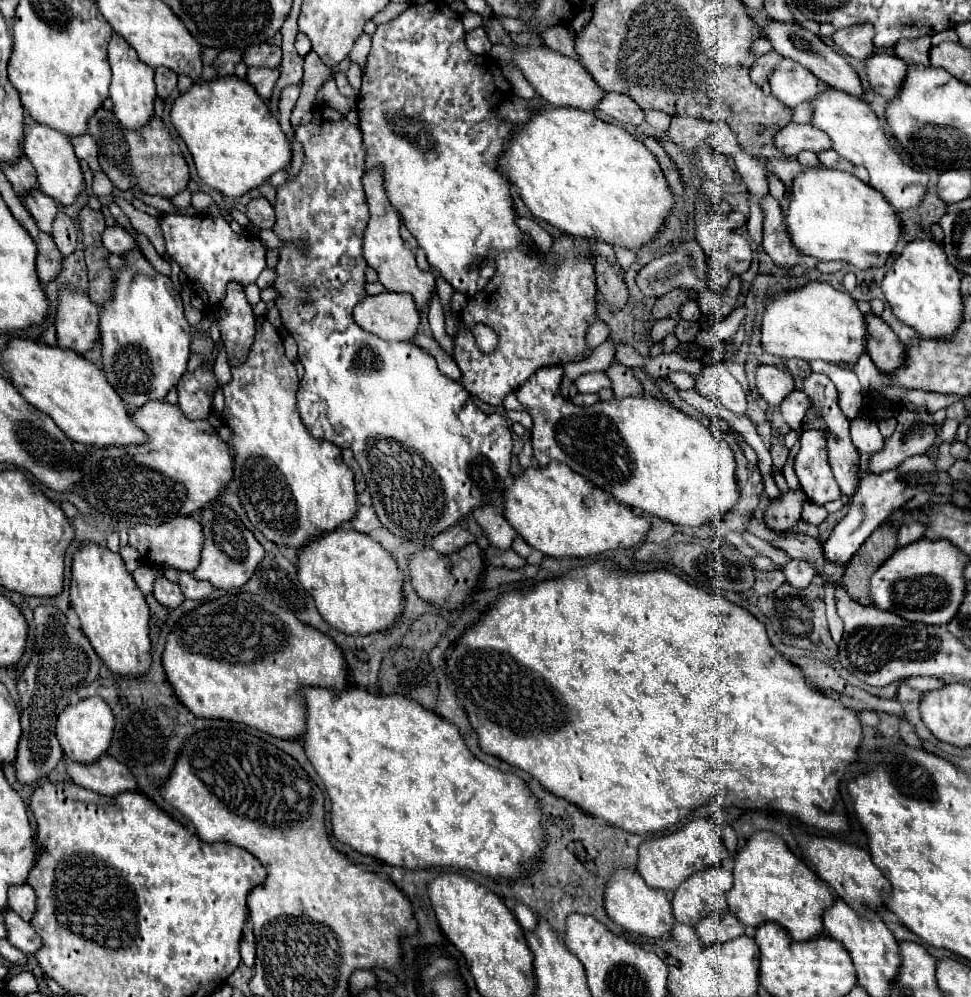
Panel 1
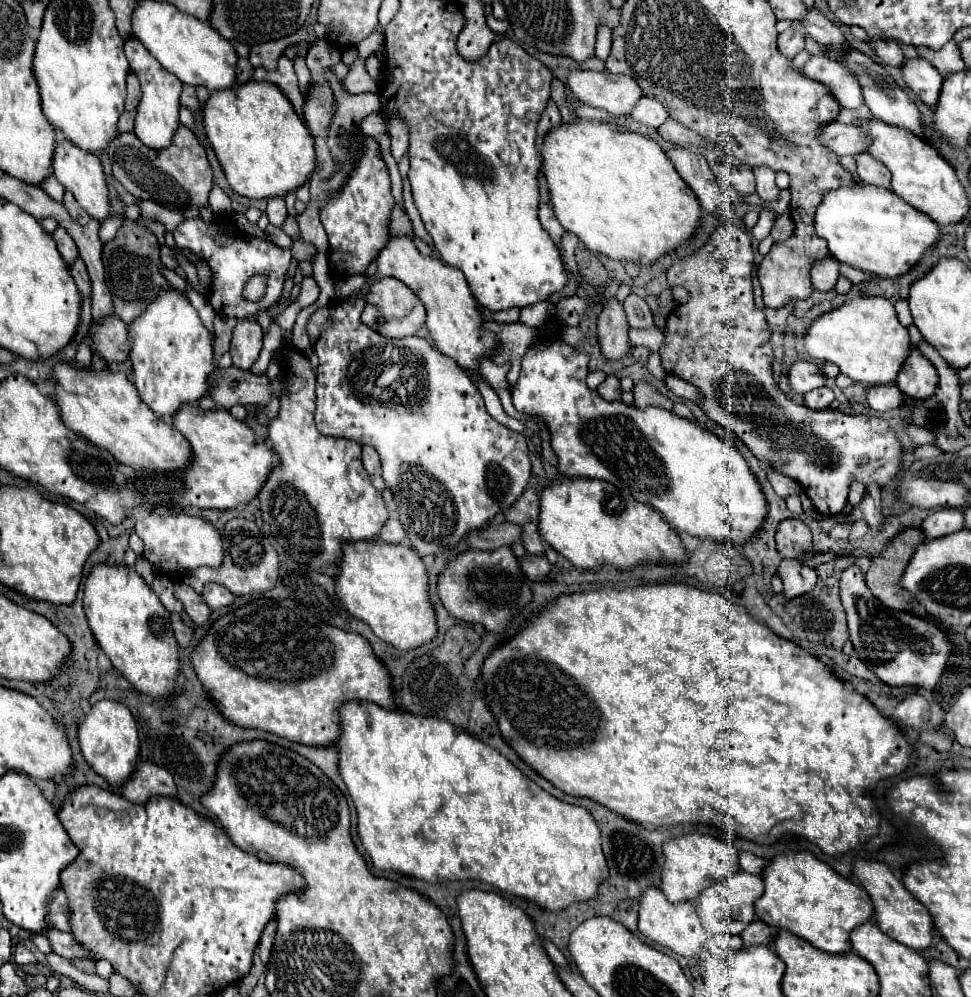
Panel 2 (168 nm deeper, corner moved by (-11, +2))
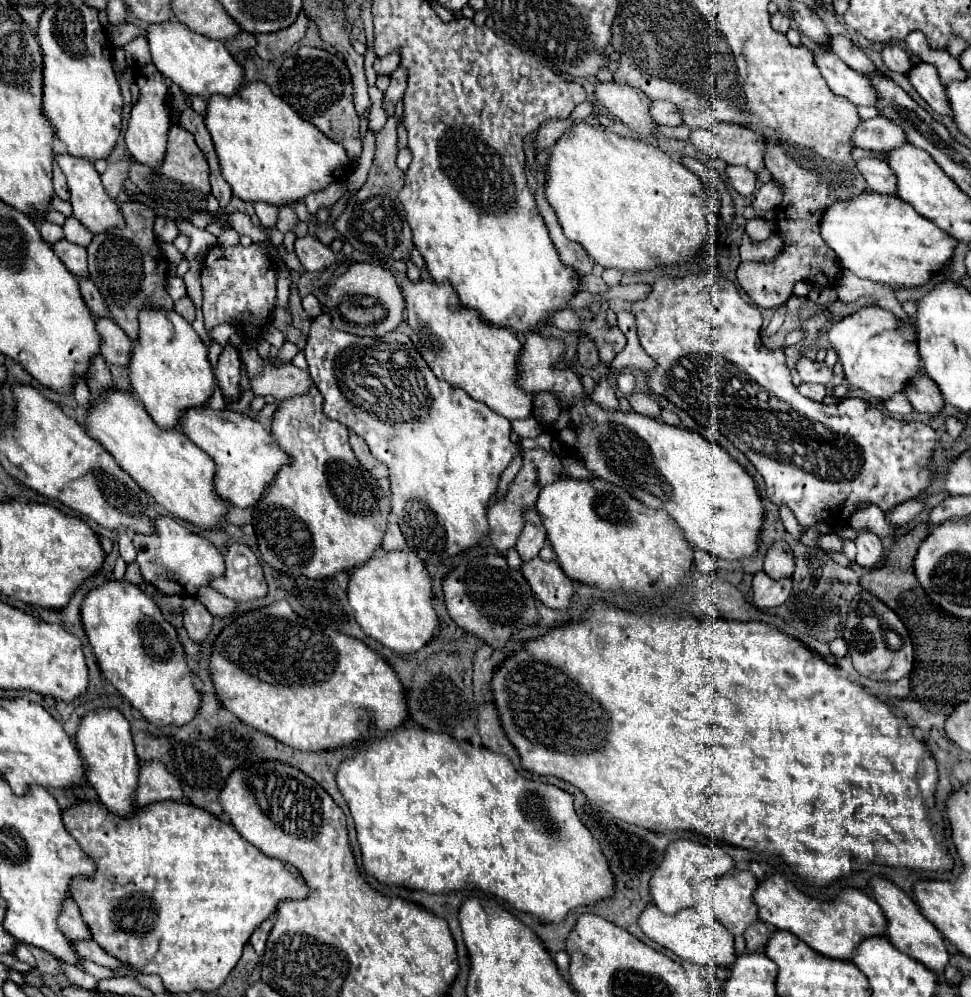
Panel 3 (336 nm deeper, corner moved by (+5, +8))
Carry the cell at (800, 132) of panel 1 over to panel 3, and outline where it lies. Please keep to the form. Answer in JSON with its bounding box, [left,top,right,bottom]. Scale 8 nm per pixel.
[854,116,908,152]

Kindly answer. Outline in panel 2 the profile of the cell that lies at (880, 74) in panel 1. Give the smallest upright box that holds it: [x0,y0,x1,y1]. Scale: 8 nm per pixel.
[900,58,944,106]

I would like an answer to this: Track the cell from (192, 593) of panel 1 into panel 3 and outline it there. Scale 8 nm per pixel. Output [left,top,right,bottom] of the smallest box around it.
[196,586,238,618]

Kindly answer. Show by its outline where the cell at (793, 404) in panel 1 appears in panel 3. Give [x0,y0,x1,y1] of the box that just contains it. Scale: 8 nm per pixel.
[798,384,828,402]

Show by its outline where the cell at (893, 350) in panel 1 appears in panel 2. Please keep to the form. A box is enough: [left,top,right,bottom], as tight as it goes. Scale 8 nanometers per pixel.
[896,346,938,400]

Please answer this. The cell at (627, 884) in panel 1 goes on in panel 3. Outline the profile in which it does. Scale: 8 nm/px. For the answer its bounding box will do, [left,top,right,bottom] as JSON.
[640,904,736,968]

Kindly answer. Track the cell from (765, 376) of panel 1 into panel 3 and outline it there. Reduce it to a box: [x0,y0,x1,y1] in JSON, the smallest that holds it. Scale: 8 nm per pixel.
[796,358,834,384]

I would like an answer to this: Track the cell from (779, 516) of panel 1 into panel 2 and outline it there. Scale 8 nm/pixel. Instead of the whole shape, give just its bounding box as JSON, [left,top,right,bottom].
[776,520,812,558]

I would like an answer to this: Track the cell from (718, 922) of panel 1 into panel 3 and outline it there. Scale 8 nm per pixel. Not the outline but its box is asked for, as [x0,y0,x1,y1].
[744,922,770,952]

